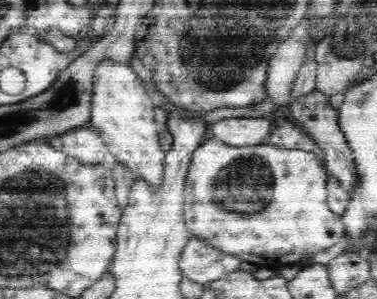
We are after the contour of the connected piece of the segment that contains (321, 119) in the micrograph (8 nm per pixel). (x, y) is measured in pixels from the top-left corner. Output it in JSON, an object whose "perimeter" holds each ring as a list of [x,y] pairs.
{"perimeter":[[[311,91],[309,95],[301,95],[297,99],[290,100],[291,116],[298,122],[322,149],[324,165],[330,176],[339,180],[341,187],[351,194],[351,191],[357,187],[359,176],[353,160],[353,152],[347,143],[346,137],[339,129],[339,111],[331,107],[328,100],[329,96],[317,91]]]}

